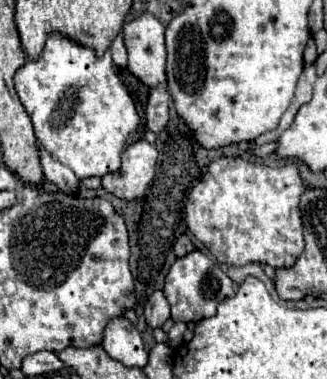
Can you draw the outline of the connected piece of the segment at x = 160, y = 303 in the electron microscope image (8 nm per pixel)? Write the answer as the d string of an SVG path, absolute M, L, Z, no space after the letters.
M156 290L150 294L150 298L144 306L144 316L146 316L146 322L150 328L158 328L170 318L170 306L168 306L168 300L162 290Z

